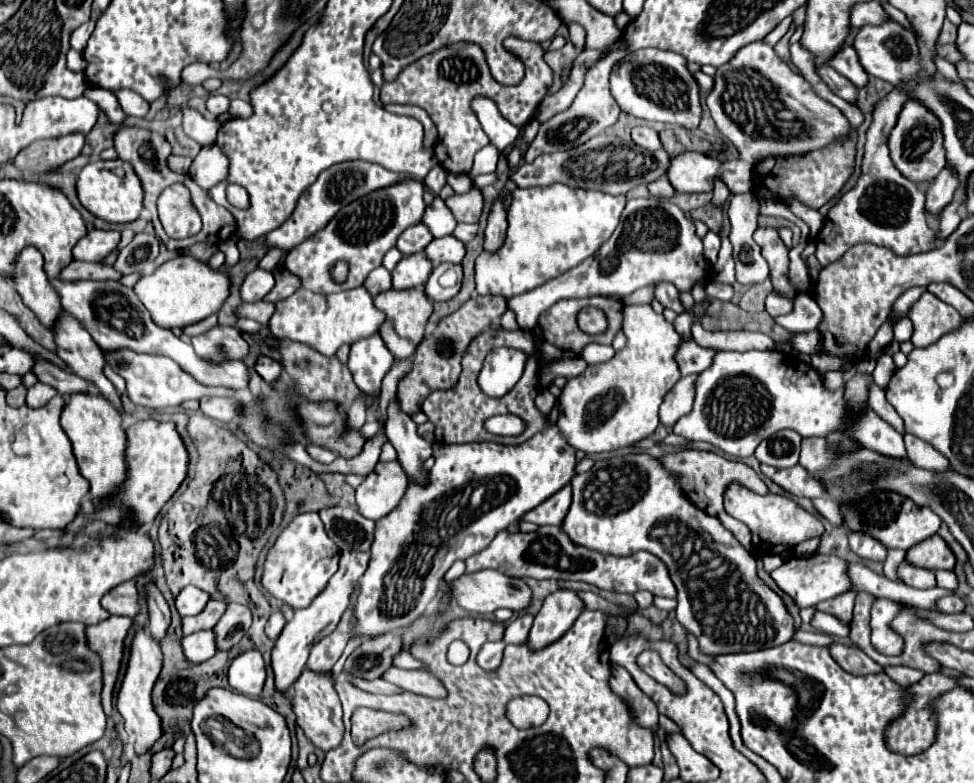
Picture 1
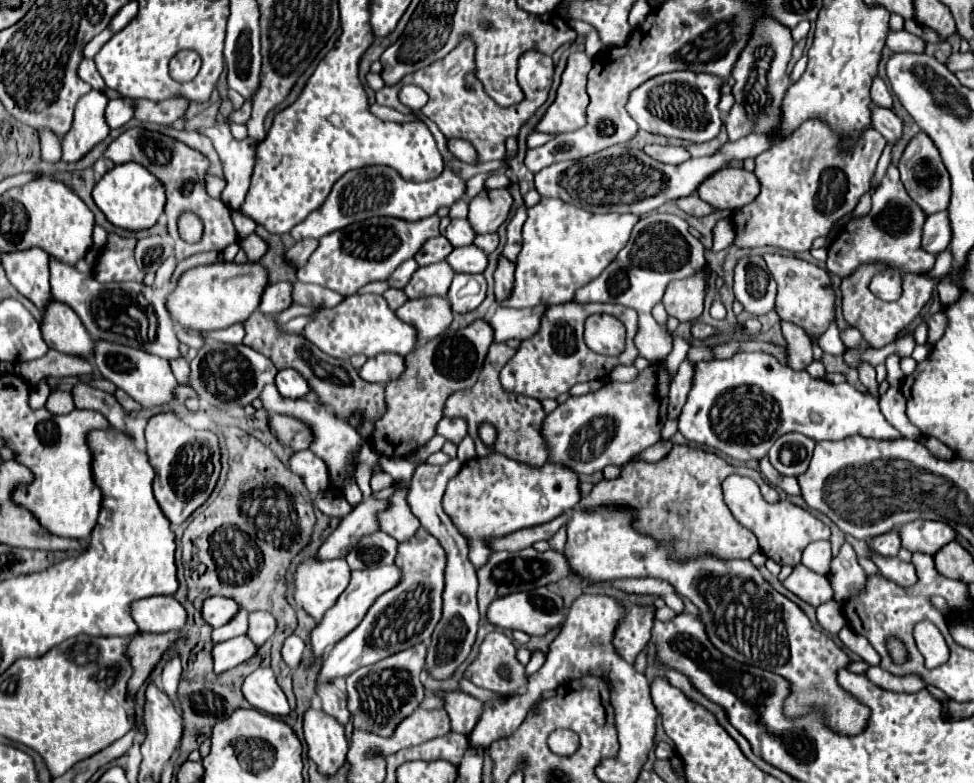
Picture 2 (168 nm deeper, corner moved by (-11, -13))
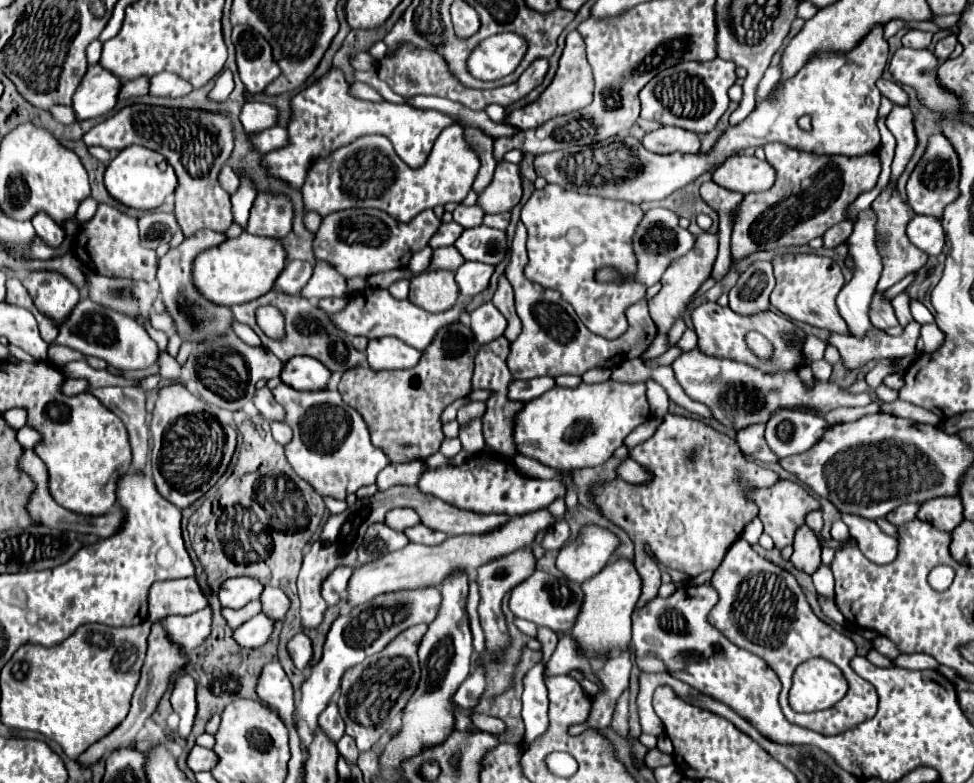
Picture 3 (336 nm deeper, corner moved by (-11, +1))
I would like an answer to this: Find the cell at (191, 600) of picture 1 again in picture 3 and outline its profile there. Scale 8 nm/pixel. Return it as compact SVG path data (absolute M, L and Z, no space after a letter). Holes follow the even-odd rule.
M236 577L236 579L226 579L218 591L218 599L222 603L222 607L244 607L248 601L258 599L262 593L262 585L260 581L252 579L252 577Z

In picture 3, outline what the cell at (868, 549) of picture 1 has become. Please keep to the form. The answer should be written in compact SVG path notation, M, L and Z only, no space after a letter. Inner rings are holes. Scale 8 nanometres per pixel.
M904 503L904 505L900 505L898 509L894 509L892 513L888 513L886 519L888 519L892 525L900 527L900 525L912 521L912 519L916 517L916 511L918 511L918 505L916 505L916 503Z

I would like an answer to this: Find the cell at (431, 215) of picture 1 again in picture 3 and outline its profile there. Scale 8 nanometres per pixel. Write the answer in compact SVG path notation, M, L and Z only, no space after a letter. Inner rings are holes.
M458 205L458 207L452 211L452 215L454 215L454 221L456 221L458 225L462 225L464 229L468 229L468 227L478 227L478 225L482 223L484 211L482 211L478 205L474 205L474 207Z

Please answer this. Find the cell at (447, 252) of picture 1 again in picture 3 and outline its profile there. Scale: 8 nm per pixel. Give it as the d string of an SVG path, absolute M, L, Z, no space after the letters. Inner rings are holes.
M486 225L466 229L454 247L466 261L480 261L496 265L506 255L506 233L490 229Z

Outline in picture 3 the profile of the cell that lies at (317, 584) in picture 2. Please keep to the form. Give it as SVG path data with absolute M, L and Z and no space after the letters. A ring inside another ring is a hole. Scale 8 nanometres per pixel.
M338 565L338 569L334 569L330 577L326 577L326 581L322 583L322 597L328 605L336 605L344 597L350 575L352 575L352 567Z

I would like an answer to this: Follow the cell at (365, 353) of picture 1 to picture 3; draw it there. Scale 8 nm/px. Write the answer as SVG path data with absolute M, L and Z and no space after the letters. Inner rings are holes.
M382 337L368 343L368 363L372 369L408 369L420 361L420 351L396 337Z

